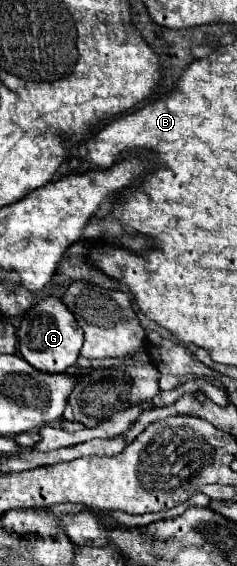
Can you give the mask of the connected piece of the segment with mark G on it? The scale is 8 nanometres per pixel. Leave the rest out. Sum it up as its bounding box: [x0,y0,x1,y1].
[18,298,84,374]

